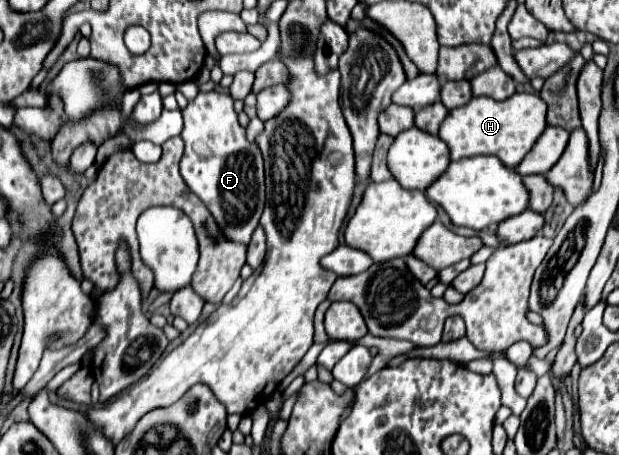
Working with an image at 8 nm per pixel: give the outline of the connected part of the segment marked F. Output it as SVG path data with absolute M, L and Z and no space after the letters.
M214 90L206 94L200 92L182 110L182 116L184 116L184 130L180 136L184 140L184 156L180 164L180 174L184 182L206 204L226 240L248 244L264 208L264 164L260 150L256 148L254 142L246 140L246 132L240 126L238 116L234 112L234 100L228 94L220 94Z

